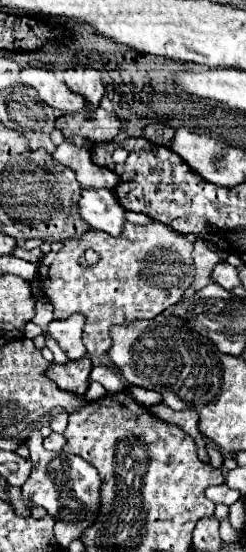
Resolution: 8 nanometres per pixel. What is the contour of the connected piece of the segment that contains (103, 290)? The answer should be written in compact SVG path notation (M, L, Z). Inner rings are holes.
M127 223L119 237L89 231L81 239L67 239L61 251L43 255L39 261L39 283L43 295L53 305L55 319L63 319L73 313L85 315L83 343L87 353L103 355L111 347L111 325L129 323L133 319L153 319L183 297L195 277L191 251L193 239L167 229L163 223ZM85 249L99 253L99 261L91 267L83 267L79 263Z

